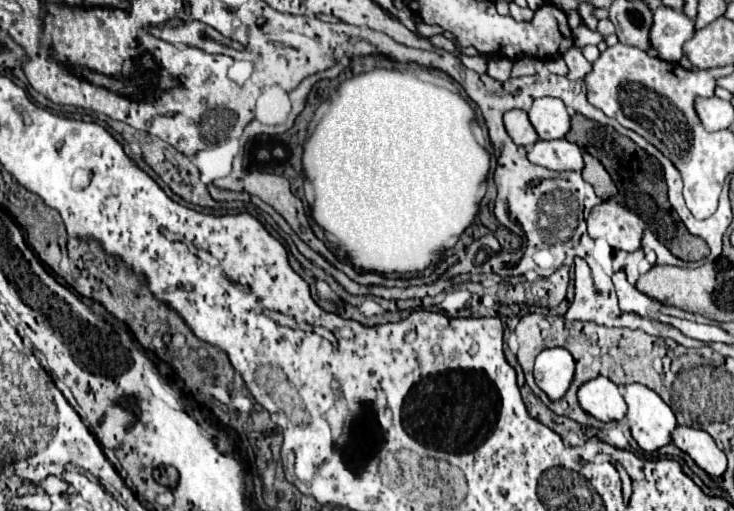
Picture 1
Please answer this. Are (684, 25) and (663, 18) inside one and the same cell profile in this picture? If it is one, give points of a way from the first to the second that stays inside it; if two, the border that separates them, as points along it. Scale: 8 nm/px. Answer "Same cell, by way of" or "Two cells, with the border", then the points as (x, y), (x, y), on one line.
Same cell, by way of (673, 20)

